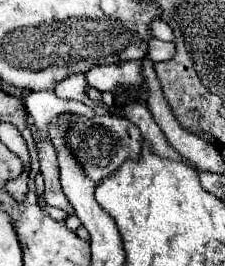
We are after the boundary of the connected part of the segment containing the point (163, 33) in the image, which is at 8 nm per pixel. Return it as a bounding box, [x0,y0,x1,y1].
[151,19,173,41]

